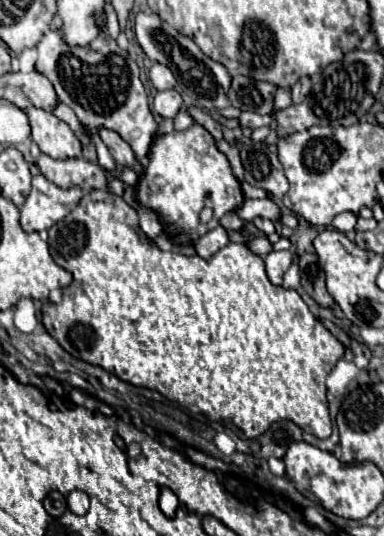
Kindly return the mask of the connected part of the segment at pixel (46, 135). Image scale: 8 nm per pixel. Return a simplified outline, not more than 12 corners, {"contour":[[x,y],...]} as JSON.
{"contour":[[37,107],[25,113],[31,139],[53,159],[81,157],[65,121]]}

